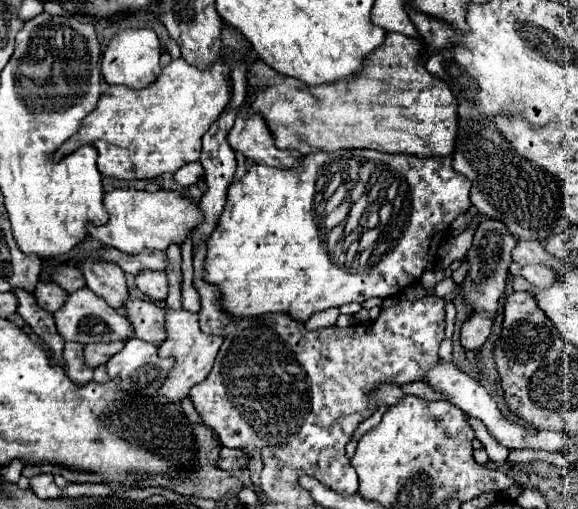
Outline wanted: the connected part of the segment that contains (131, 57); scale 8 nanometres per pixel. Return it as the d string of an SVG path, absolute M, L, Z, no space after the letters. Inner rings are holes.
M125 28L111 38L111 42L103 54L103 60L101 60L103 78L109 84L125 84L131 88L143 88L143 86L151 84L161 72L159 54L161 54L161 46L159 46L159 38L157 38L155 30L151 30L151 28Z

